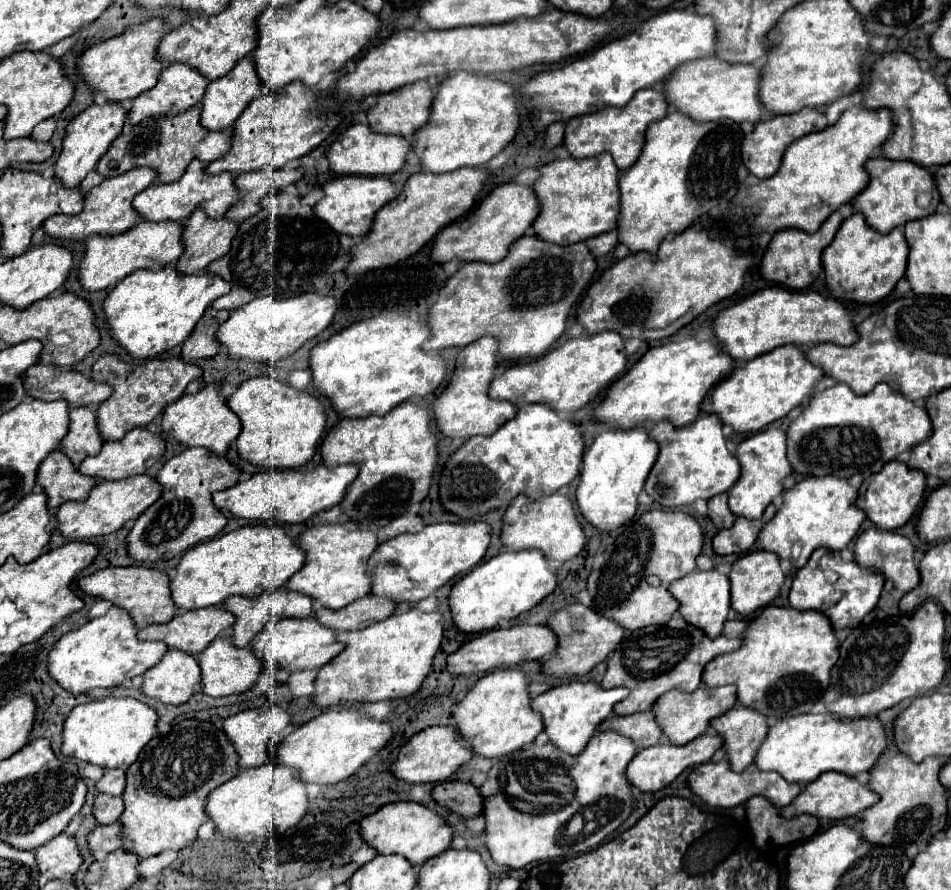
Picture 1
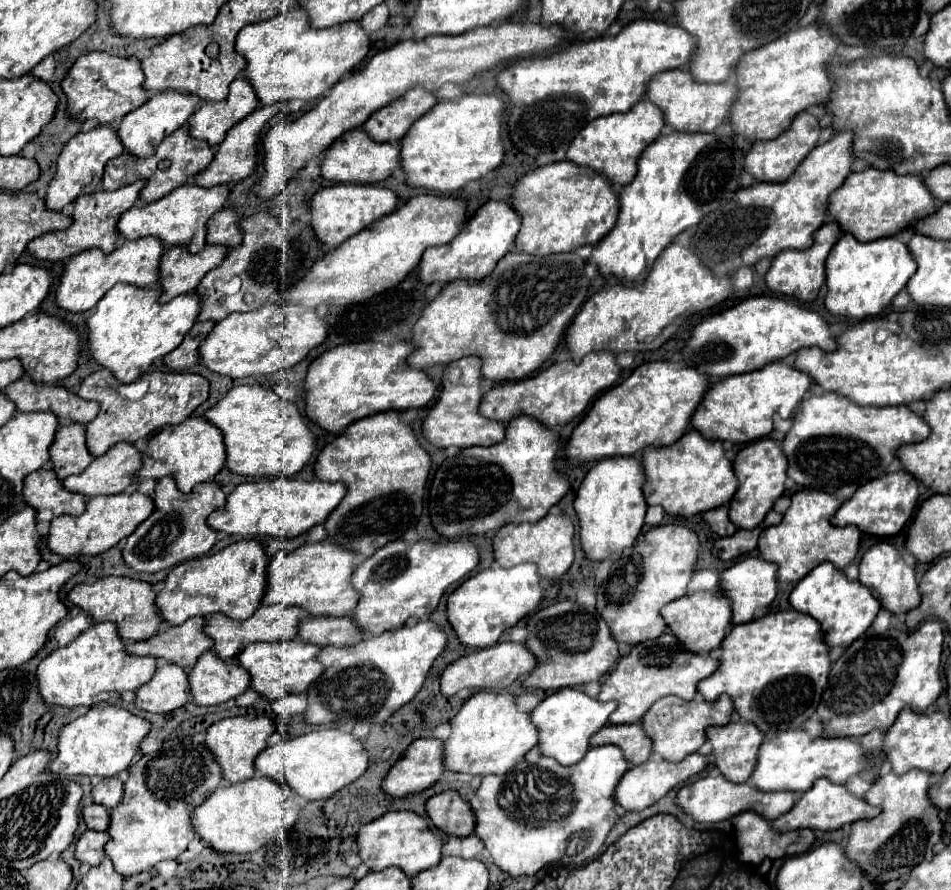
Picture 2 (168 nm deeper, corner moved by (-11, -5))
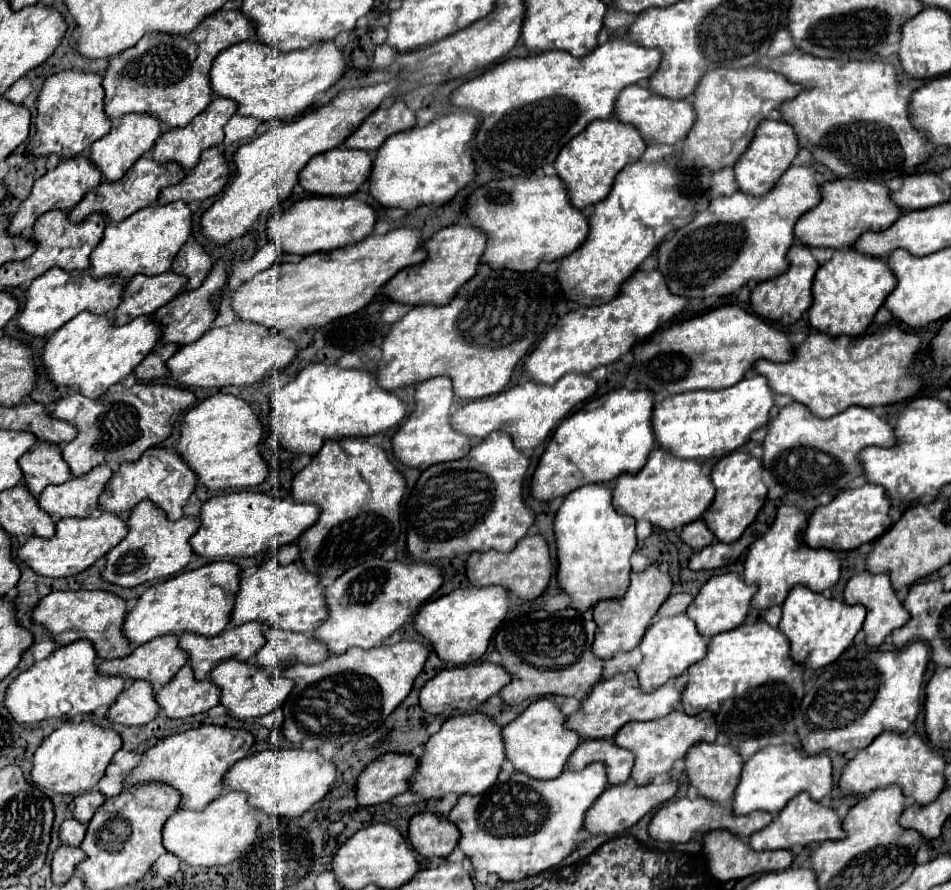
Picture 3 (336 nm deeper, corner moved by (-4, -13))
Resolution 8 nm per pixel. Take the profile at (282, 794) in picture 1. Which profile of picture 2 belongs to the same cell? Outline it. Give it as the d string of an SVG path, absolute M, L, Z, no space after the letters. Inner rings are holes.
M253 776L239 784L217 788L201 806L193 810L193 828L217 852L255 852L269 844L279 830L291 828L301 816L297 794L287 786L277 786L273 778Z

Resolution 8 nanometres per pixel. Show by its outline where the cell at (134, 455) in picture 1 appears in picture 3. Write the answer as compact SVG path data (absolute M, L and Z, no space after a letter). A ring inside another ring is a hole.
M102 464L90 470L86 476L72 478L64 484L50 484L40 494L38 504L54 520L60 518L86 518L98 506L98 496L102 494L106 482L110 480L112 470Z

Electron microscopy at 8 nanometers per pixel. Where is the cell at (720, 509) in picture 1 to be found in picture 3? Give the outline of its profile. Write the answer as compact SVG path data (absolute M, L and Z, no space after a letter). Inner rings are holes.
M696 520L696 522L692 522L692 524L686 524L678 536L680 536L680 540L682 540L684 544L688 544L694 552L702 550L704 546L710 546L710 544L716 540L714 534L706 528L706 524L704 524L702 520Z

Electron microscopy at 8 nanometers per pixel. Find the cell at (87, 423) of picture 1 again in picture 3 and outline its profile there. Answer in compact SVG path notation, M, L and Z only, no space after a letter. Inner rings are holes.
M42 442L32 452L26 452L18 458L18 464L24 484L34 498L38 498L48 484L62 484L72 476L60 450L48 442Z

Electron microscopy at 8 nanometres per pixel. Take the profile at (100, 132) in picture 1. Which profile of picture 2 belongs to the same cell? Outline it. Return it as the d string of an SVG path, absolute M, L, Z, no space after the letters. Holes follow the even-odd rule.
M97 126L87 132L75 134L63 148L57 160L57 174L49 184L47 190L47 208L51 210L63 210L67 204L75 202L81 194L91 194L97 190L103 178L105 164L123 154L123 142L113 126Z

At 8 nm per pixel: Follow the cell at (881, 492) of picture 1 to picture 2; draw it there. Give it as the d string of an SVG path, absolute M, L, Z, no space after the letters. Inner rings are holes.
M905 470L885 474L877 480L863 484L849 502L845 502L837 514L831 518L835 526L855 524L859 530L875 536L895 536L899 534L911 520L919 502L919 480Z

